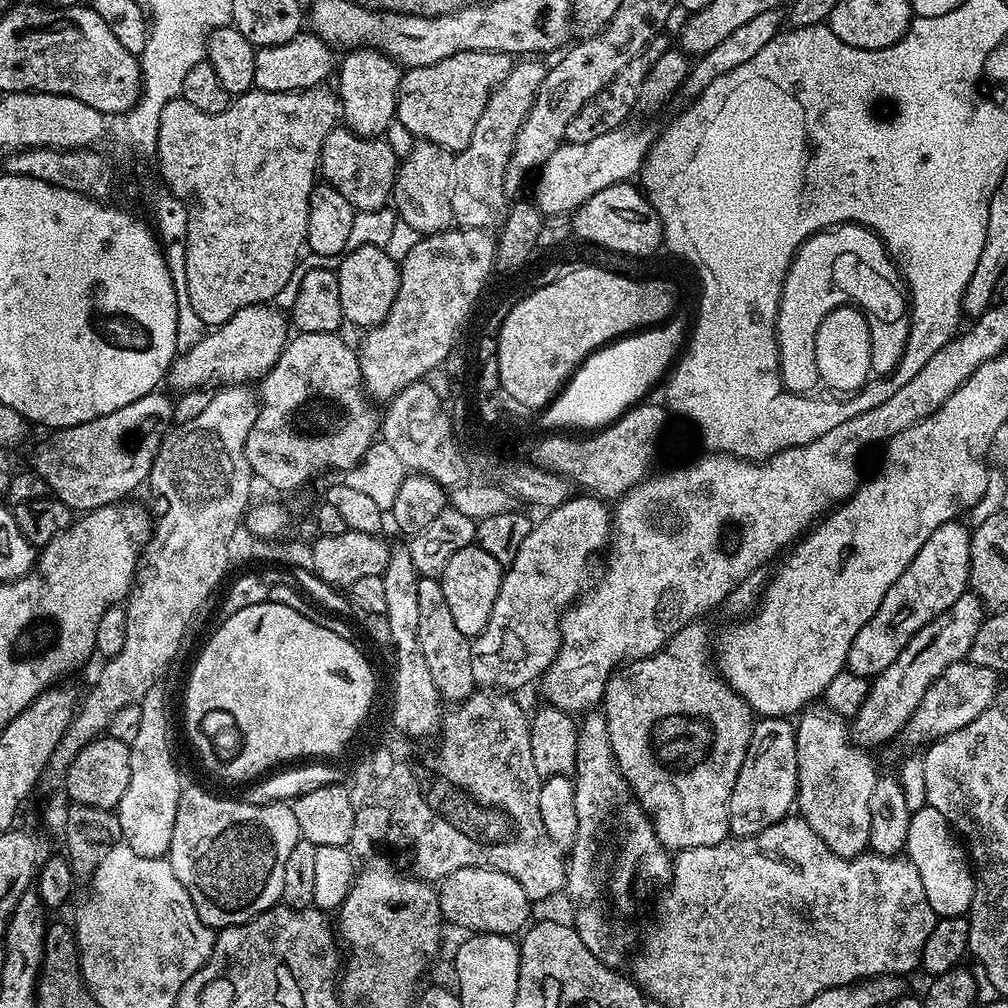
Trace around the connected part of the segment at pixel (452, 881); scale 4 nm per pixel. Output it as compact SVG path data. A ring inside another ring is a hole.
M489 868L454 870L439 881L438 895L441 917L447 923L449 920L460 928L469 928L467 931L472 934L493 932L499 936L512 936L529 923L530 901L526 890L522 890L522 886L518 886L518 882L510 878L510 874L502 874L498 870Z

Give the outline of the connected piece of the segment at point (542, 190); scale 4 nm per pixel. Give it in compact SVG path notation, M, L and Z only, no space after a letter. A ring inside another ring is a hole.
M628 127L615 128L610 130L610 134L602 134L602 138L590 138L590 142L565 142L550 154L550 158L546 158L535 177L534 197L535 205L545 217L575 213L591 196L598 194L598 190L631 181L639 173L654 143L654 132L648 128Z

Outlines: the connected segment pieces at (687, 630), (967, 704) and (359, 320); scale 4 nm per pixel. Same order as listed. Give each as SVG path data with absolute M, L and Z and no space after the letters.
M693 622L682 630L678 630L667 644L653 656L644 656L640 660L625 663L619 670L613 672L608 679L608 685L604 688L602 711L608 720L608 741L616 755L616 767L626 778L626 782L632 788L632 794L637 802L644 808L644 812L652 819L654 830L658 838L669 850L693 848L694 846L714 846L718 842L729 839L728 831L728 799L734 790L734 782L742 770L742 762L746 758L746 750L750 746L754 713L752 707L747 704L732 687L726 683L724 677L718 674L714 663L714 636L708 633L704 622Z
M961 662L946 669L926 690L918 710L908 719L906 737L912 744L927 745L941 736L950 734L978 718L995 701L998 691L998 673L986 666Z
M362 245L349 251L340 262L340 268L337 267L335 273L344 320L348 324L357 324L361 330L376 328L384 321L386 314L390 314L390 306L394 306L400 285L399 263L390 258L388 251L376 245Z

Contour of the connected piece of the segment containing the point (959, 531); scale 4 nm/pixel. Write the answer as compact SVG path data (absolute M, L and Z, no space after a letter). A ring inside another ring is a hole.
M949 522L938 526L930 538L926 538L926 546L918 550L914 562L906 566L902 578L890 586L886 598L882 598L882 606L870 618L862 630L854 638L850 646L850 654L846 665L847 671L875 678L882 670L906 650L910 638L922 630L938 614L950 610L954 602L969 587L968 573L972 571L972 559L970 558L970 546L972 545L972 533L966 527L963 528L960 522Z

